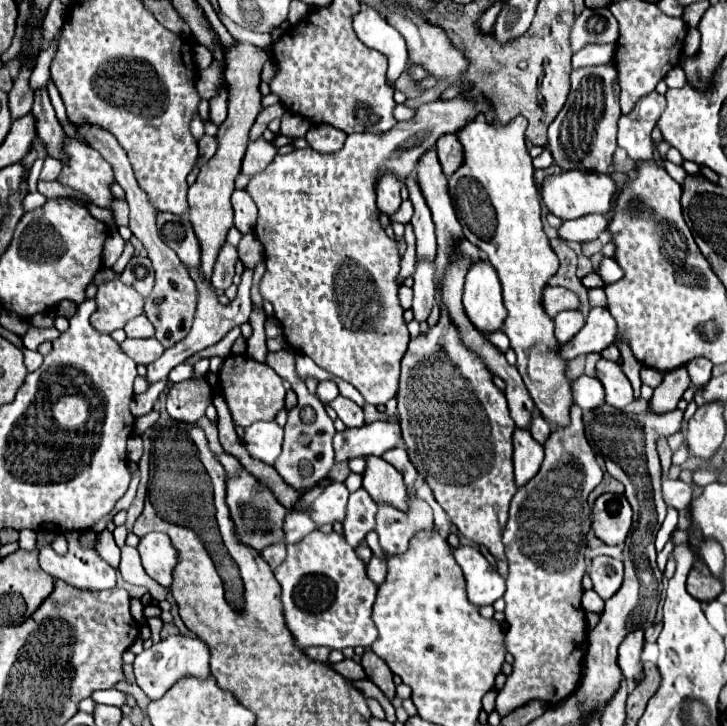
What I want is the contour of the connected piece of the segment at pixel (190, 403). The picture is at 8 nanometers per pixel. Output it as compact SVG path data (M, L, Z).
M204 377L198 379L186 379L180 383L174 383L168 391L166 399L166 411L176 421L196 423L206 407L212 403L212 387Z

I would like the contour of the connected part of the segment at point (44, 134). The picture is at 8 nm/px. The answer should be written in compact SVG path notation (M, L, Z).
M42 87L42 89L36 89L34 91L34 107L32 107L32 113L36 117L36 125L38 125L38 137L46 143L46 149L48 149L48 155L52 157L60 157L60 137L64 137L64 129L54 113L54 107L50 103L50 97L48 97L48 89Z

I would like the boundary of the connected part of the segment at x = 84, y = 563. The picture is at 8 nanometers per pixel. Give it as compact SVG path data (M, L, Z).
M66 532L66 555L54 553L54 549L48 545L48 575L88 591L104 591L116 587L116 571L98 557L96 549L80 547L80 533Z

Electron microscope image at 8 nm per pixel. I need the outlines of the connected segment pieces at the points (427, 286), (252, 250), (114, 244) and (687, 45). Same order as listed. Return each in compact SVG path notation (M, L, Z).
M418 265L414 273L414 321L424 323L436 303L436 283L434 283L434 265Z
M252 233L244 235L238 245L238 257L246 267L254 267L262 259L262 245L256 241Z
M112 231L112 233L108 235L108 239L106 239L106 243L104 243L102 265L104 265L104 267L112 267L112 265L118 261L118 257L122 255L124 245L126 245L126 241L120 237L120 233L118 233L118 231Z
M692 29L692 31L688 31L686 41L684 41L684 53L688 57L692 57L698 49L700 49L700 31L698 29Z

